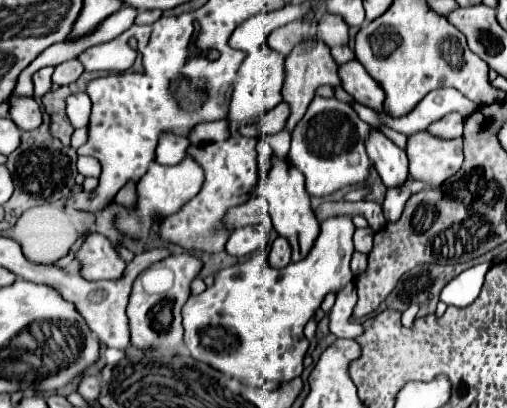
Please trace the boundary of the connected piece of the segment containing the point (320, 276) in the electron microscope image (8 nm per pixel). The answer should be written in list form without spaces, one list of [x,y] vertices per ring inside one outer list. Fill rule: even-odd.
[[[349,215],[329,217],[321,223],[321,233],[315,239],[313,249],[299,263],[275,269],[269,265],[265,255],[255,255],[245,263],[221,269],[215,275],[215,283],[207,287],[201,295],[191,295],[183,305],[183,327],[185,327],[185,347],[193,359],[205,361],[211,367],[239,379],[245,385],[255,385],[263,389],[275,389],[283,381],[291,381],[303,371],[303,357],[307,353],[309,341],[303,335],[305,323],[315,315],[323,297],[331,291],[341,291],[353,273],[349,261],[353,255],[353,231],[355,225]]]

